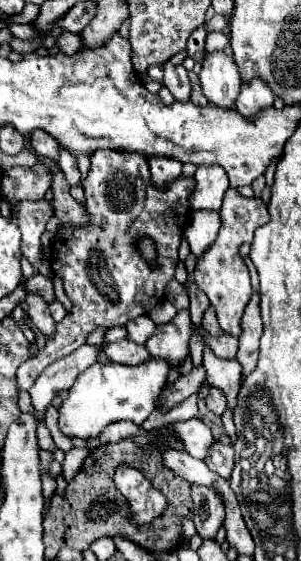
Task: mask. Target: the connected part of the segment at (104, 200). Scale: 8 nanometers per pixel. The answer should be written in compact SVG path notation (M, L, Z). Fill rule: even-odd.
M105 149L91 155L89 173L79 185L85 193L89 225L63 225L57 231L51 255L51 271L61 277L63 289L73 301L73 311L55 325L55 333L47 339L45 347L17 369L17 387L23 391L35 383L45 367L69 355L71 347L81 347L95 327L123 327L129 319L147 315L159 303L159 283L163 301L163 291L179 263L177 249L191 213L189 197L195 189L193 177L179 175L179 179L159 189L151 183L145 155ZM143 237L155 243L155 265L137 249Z

